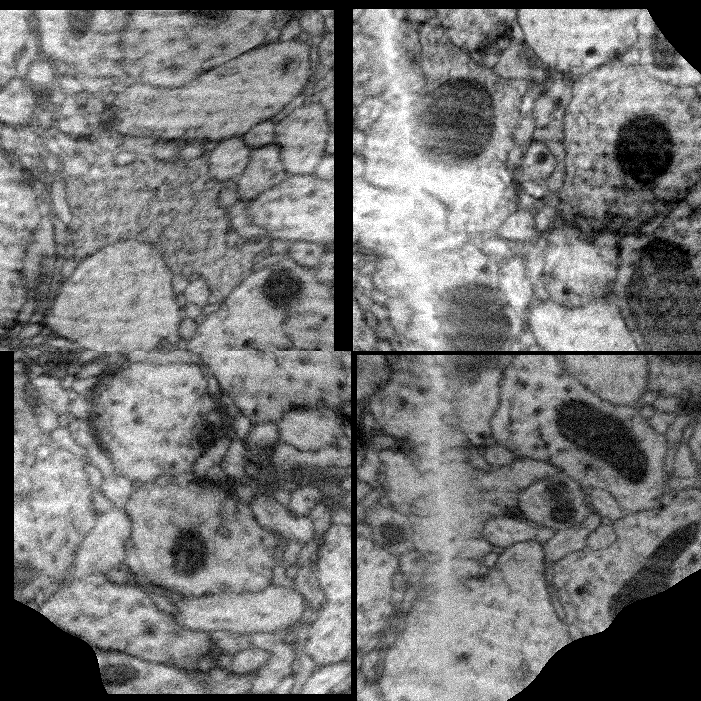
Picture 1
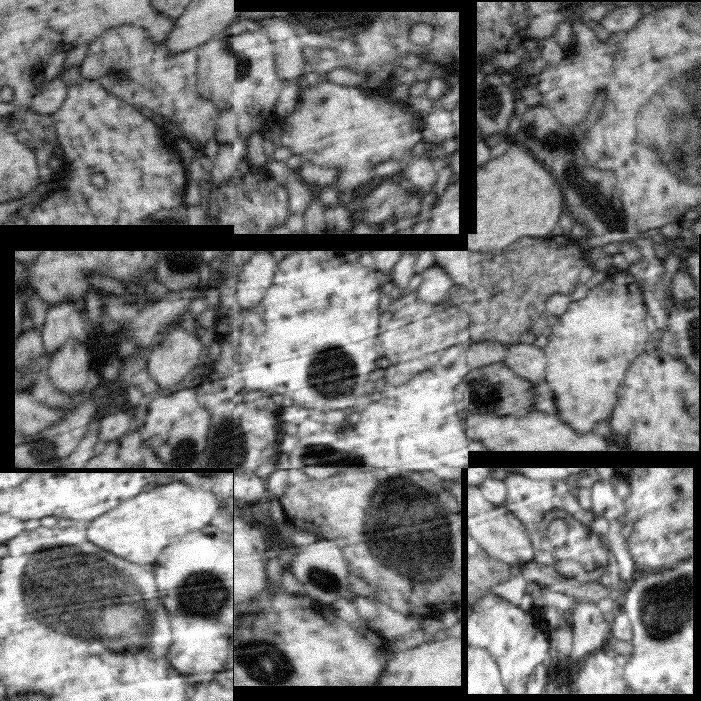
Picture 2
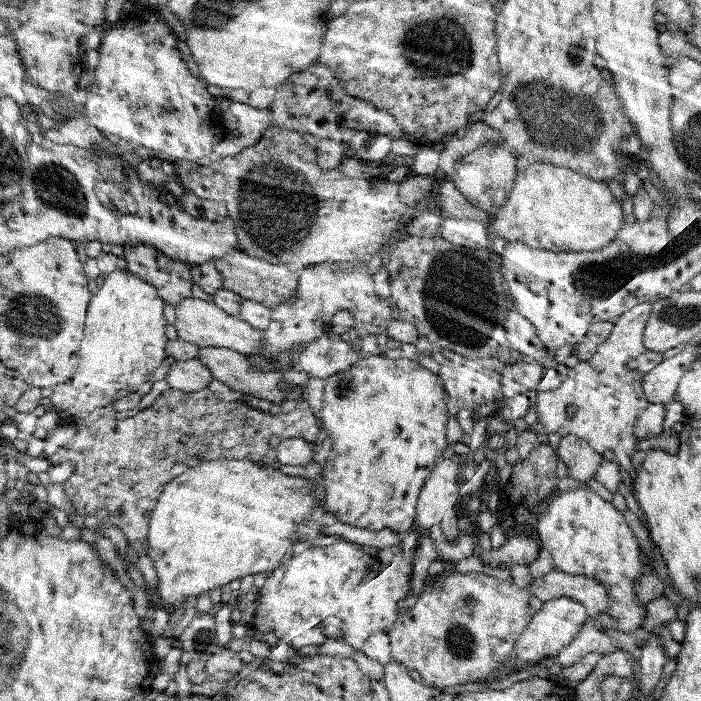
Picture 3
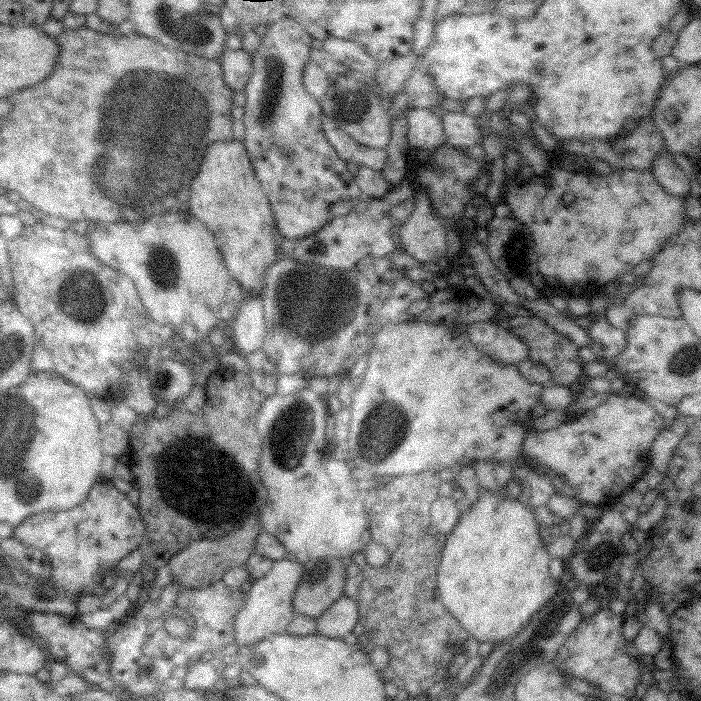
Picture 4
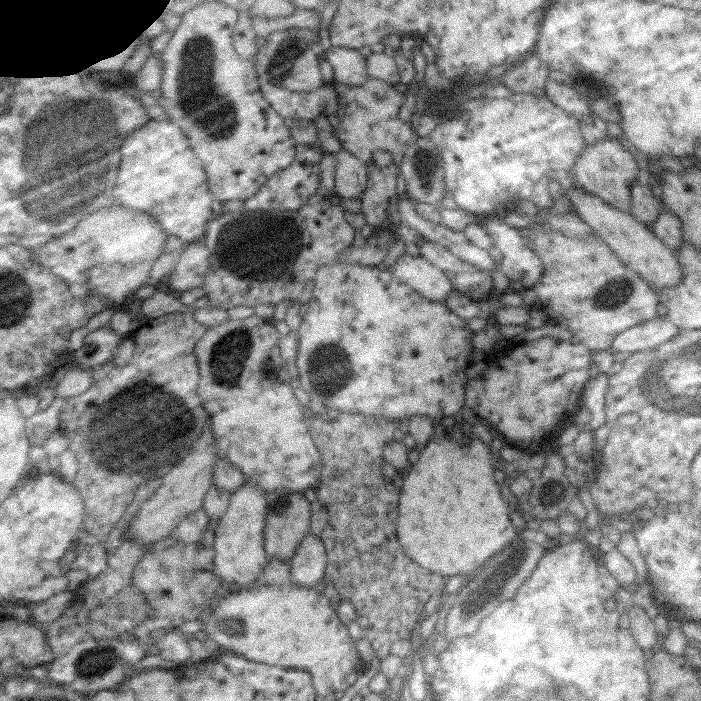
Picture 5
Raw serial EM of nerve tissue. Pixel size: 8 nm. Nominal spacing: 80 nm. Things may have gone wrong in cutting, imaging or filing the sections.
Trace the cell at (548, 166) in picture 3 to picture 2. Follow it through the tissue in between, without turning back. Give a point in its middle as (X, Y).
(137, 528)

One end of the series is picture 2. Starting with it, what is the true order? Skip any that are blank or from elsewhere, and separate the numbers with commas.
2, 4, 5, 1, 3

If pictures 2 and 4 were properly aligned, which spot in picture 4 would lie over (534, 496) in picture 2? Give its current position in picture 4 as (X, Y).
(218, 613)

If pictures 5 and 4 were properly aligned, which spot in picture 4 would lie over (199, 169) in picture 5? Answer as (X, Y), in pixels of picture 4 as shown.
(259, 199)

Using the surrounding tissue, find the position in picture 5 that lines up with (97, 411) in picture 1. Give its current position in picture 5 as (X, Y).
(559, 422)

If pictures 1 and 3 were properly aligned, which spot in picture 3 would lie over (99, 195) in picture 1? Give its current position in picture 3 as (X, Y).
(104, 479)

